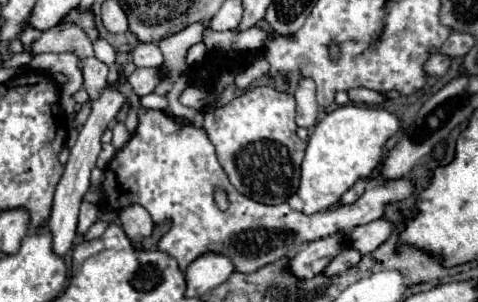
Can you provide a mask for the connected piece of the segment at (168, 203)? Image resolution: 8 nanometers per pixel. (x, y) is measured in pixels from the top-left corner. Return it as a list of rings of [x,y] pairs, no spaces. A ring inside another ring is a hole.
[[[139,108],[137,120],[137,130],[105,170],[105,176],[111,172],[111,184],[101,184],[101,192],[107,200],[105,210],[119,212],[127,206],[139,204],[151,214],[155,224],[171,222],[171,228],[161,236],[157,250],[175,258],[179,270],[185,270],[195,258],[199,258],[199,254],[219,250],[219,254],[231,258],[235,272],[255,272],[289,256],[305,242],[327,238],[327,234],[351,230],[359,224],[369,224],[381,218],[383,208],[389,202],[403,200],[413,192],[413,186],[407,180],[393,180],[367,188],[353,204],[341,204],[333,210],[323,210],[311,216],[293,210],[287,202],[277,206],[259,204],[231,186],[215,156],[215,146],[203,128],[197,128],[191,122],[181,122],[167,112],[153,108]],[[213,186],[227,192],[227,210],[215,206]]]

